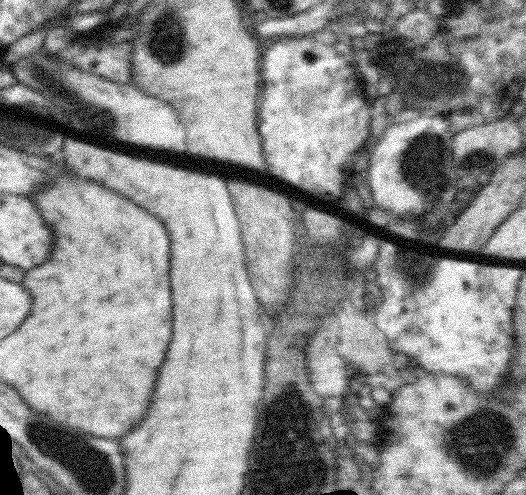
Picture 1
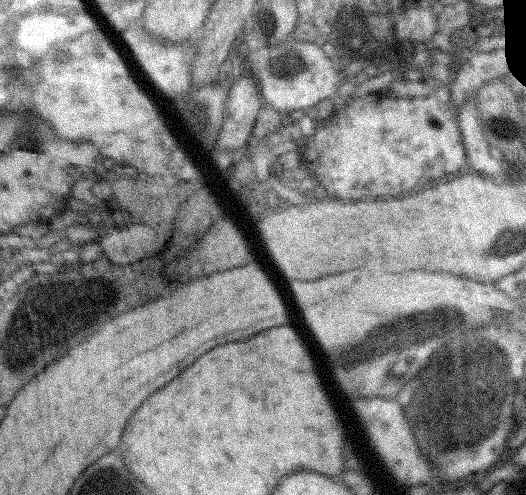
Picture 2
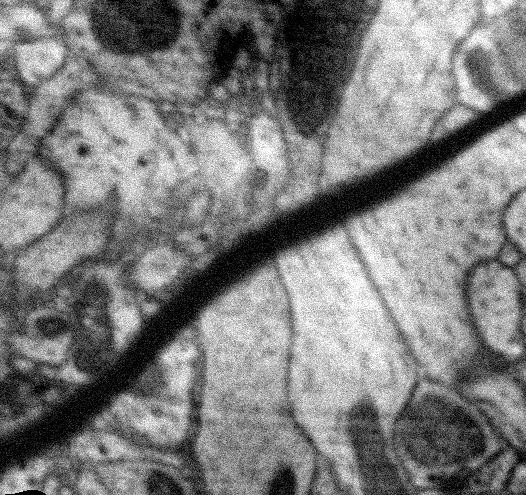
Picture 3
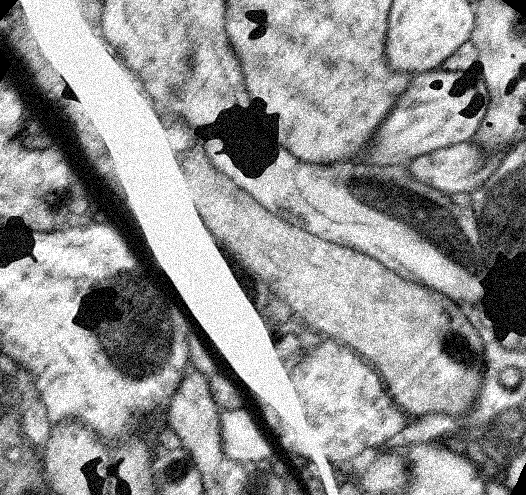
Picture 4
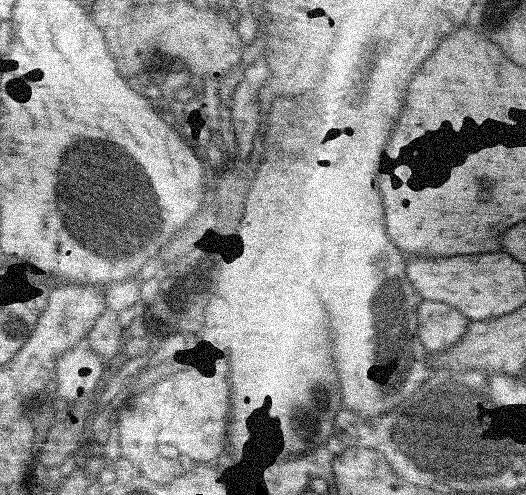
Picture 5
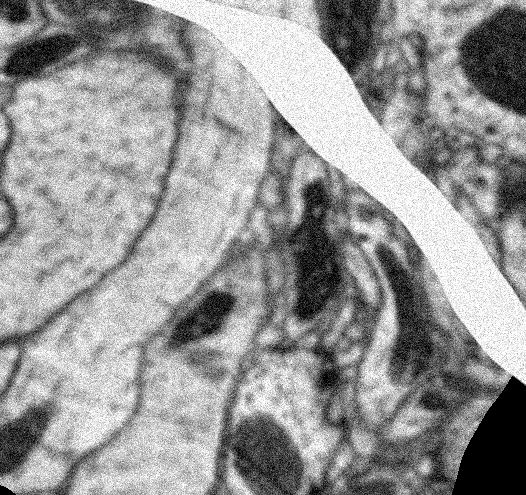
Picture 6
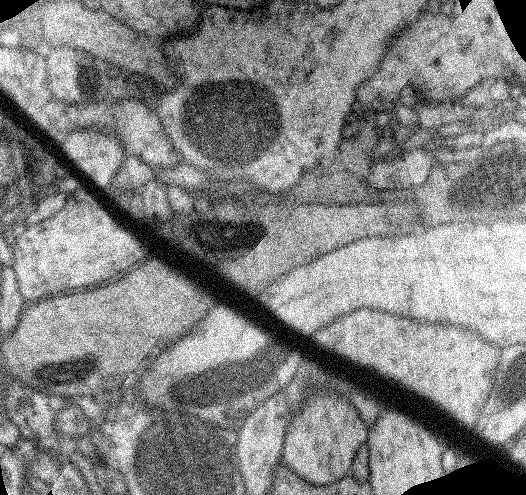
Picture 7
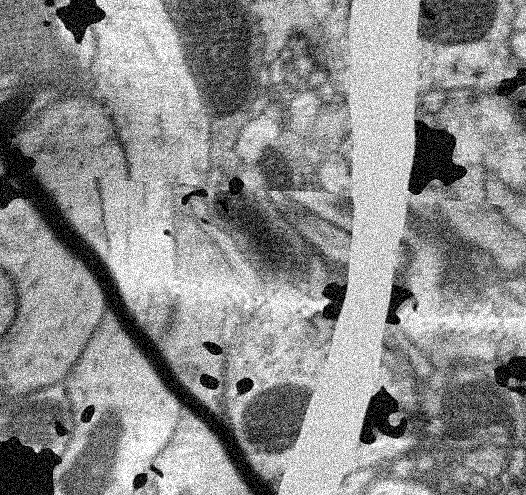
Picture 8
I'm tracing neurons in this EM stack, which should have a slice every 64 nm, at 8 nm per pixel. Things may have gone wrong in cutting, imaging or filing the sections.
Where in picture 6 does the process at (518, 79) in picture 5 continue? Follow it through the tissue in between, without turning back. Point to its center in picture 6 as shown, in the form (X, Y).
(82, 170)

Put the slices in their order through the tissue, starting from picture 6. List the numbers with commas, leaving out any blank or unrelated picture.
6, 8, 3, 1, 2, 7, 4, 5

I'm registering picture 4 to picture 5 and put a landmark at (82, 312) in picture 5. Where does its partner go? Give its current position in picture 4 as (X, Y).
(203, 409)

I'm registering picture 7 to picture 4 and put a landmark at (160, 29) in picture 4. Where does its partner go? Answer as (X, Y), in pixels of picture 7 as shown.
(513, 262)

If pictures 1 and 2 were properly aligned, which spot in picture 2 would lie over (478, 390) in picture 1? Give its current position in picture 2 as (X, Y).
(68, 119)

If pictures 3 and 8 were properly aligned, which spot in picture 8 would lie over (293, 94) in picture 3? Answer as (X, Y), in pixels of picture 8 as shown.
(242, 83)

